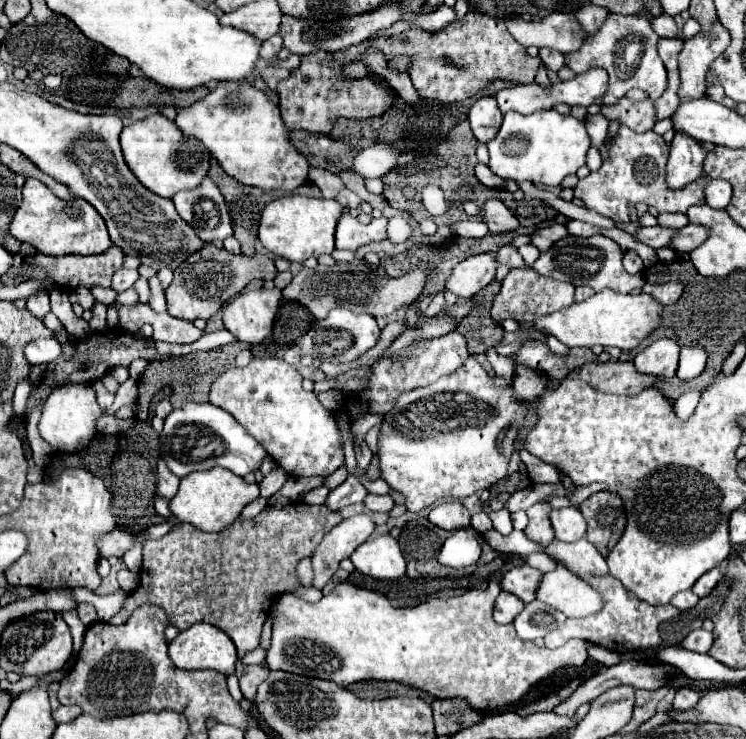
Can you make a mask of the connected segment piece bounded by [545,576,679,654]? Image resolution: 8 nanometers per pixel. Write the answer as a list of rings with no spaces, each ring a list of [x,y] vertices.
[[[605,576],[605,578],[591,578],[589,584],[601,592],[601,596],[605,598],[605,606],[599,614],[587,616],[587,618],[567,618],[565,624],[553,632],[547,634],[545,638],[545,646],[547,648],[557,648],[561,644],[565,644],[571,638],[581,638],[585,642],[591,644],[599,644],[605,646],[613,652],[625,654],[625,652],[635,652],[635,650],[647,650],[647,648],[657,648],[661,644],[659,638],[659,620],[669,620],[673,616],[679,614],[679,610],[671,604],[667,606],[651,606],[643,600],[639,600],[635,594],[627,592],[627,588],[613,576]]]

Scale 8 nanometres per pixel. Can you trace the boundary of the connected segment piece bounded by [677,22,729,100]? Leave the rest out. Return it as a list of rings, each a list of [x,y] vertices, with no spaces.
[[[717,22],[709,36],[697,34],[695,38],[687,40],[681,54],[679,54],[679,98],[681,100],[697,100],[705,96],[707,84],[705,74],[709,64],[729,46],[729,32]]]

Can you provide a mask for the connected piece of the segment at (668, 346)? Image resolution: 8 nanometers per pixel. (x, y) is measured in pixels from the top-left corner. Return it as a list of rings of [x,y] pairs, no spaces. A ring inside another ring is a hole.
[[[657,340],[635,356],[635,368],[643,374],[653,374],[659,378],[671,378],[677,372],[679,346],[677,342]]]

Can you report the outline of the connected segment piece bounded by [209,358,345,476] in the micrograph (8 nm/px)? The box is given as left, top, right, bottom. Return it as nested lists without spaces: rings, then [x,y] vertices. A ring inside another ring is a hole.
[[[253,358],[253,362],[245,368],[227,370],[213,382],[209,402],[221,406],[223,410],[229,410],[229,414],[233,414],[245,426],[245,430],[249,430],[249,434],[253,434],[265,446],[267,454],[289,476],[329,476],[345,462],[337,414],[325,410],[315,392],[303,390],[301,374],[295,370],[295,366],[283,362],[281,358]]]

